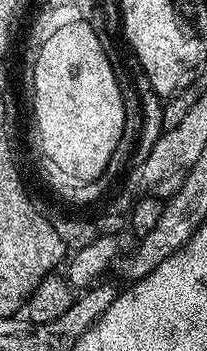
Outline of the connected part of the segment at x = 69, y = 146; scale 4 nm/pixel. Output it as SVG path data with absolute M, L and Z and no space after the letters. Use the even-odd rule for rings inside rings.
M89 21L60 29L34 52L34 58L36 65L32 68L30 92L37 95L34 109L39 111L39 125L48 150L46 160L61 172L61 177L69 181L96 181L106 170L123 130L124 107L122 94L118 90L118 78L112 69L114 60L103 50Z

